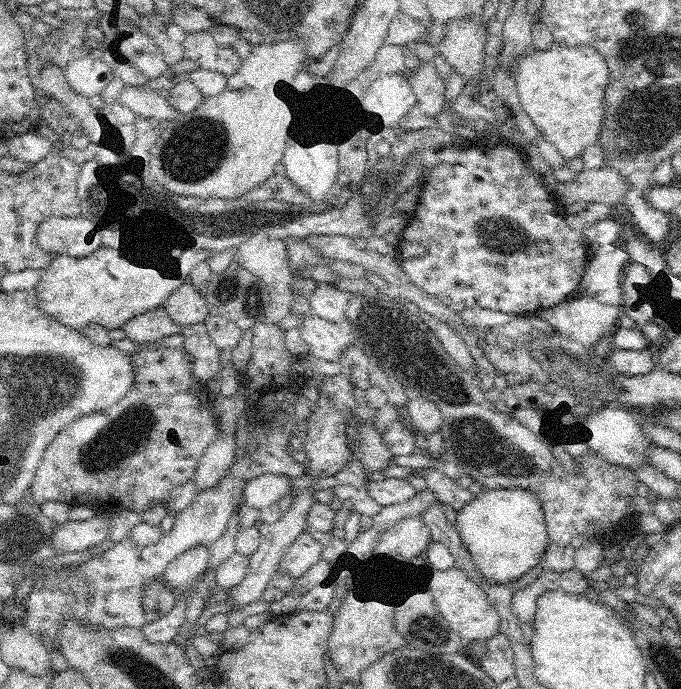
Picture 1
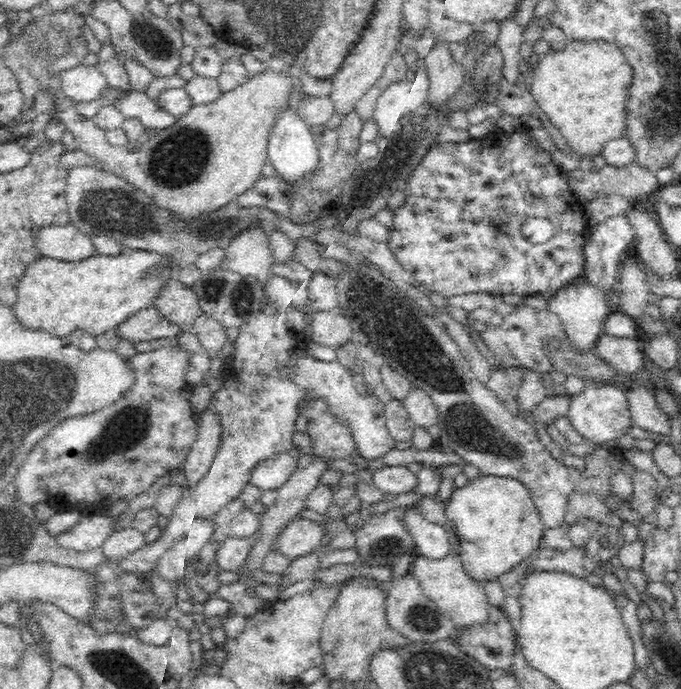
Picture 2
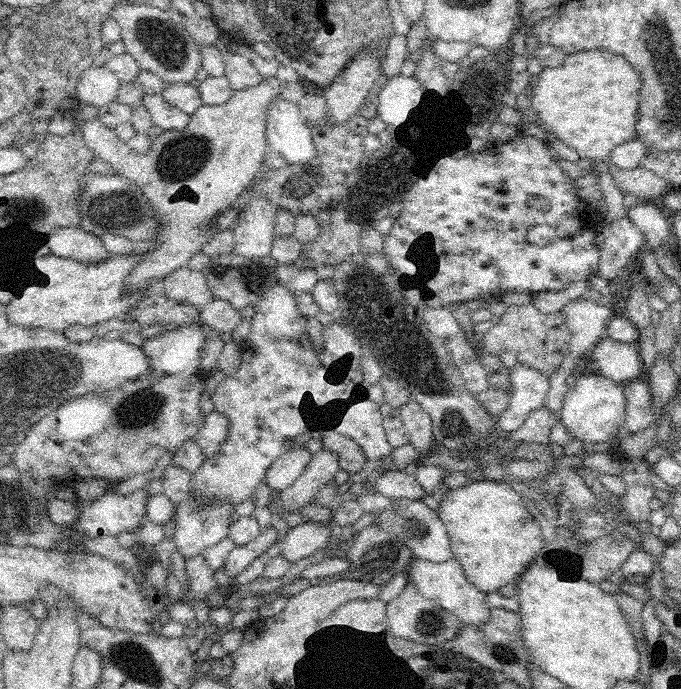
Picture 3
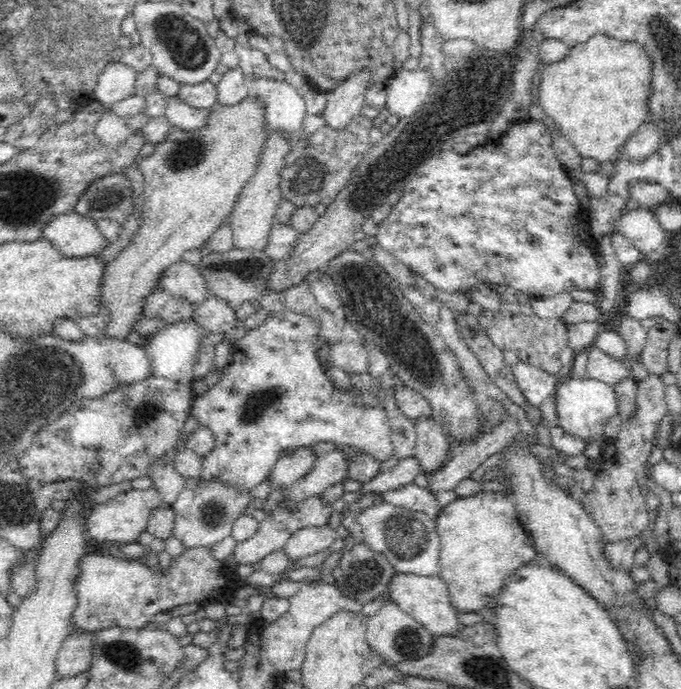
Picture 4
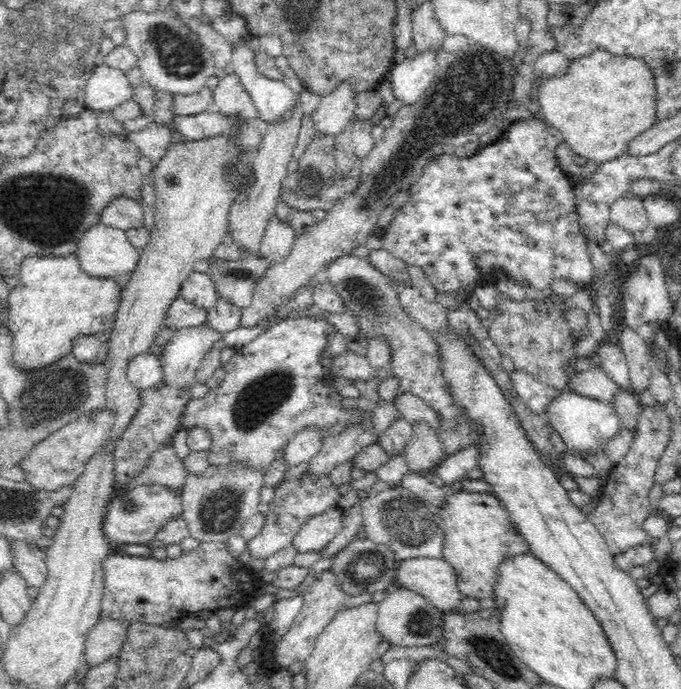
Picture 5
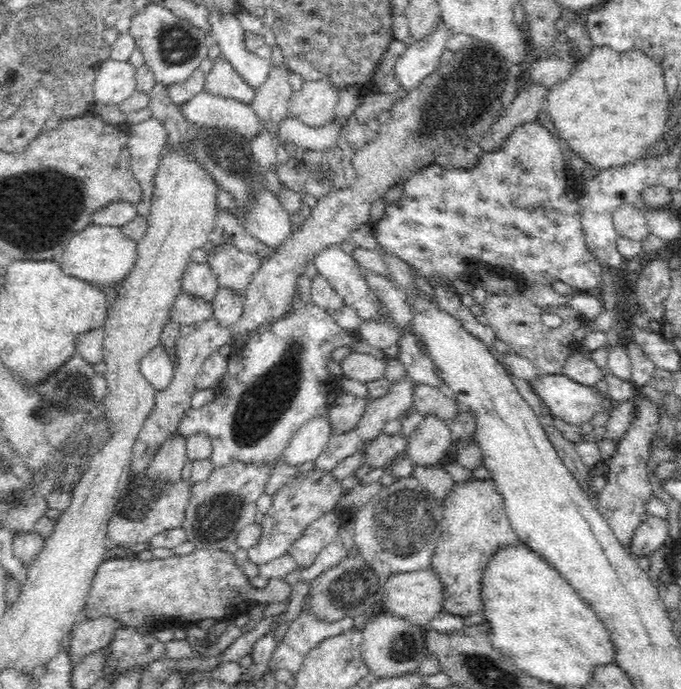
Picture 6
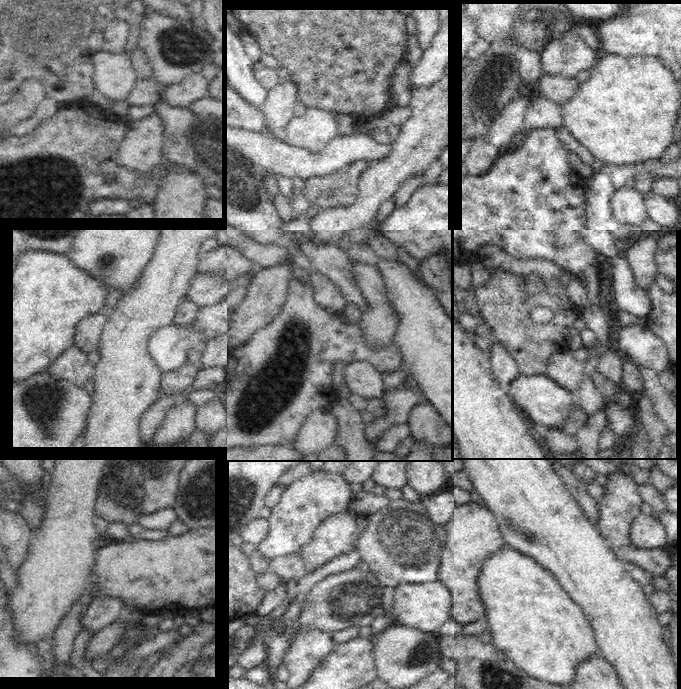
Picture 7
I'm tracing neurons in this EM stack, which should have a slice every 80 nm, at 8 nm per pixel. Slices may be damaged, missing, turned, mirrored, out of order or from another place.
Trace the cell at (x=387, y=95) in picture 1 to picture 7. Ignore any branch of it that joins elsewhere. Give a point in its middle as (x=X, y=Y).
(x=431, y=67)

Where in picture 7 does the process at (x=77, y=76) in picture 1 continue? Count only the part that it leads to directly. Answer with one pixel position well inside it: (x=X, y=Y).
(x=114, y=76)

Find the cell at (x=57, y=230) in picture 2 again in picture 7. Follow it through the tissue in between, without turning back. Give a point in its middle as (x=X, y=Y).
(x=115, y=248)

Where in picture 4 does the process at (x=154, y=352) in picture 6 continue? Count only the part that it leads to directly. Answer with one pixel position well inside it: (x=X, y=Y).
(x=24, y=382)

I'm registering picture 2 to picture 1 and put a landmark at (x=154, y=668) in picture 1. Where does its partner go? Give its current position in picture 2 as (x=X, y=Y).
(x=140, y=672)

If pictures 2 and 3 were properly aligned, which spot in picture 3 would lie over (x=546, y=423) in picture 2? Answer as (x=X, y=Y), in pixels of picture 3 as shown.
(x=542, y=427)

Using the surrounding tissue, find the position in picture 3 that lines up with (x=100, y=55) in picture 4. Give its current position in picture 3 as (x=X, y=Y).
(x=87, y=61)

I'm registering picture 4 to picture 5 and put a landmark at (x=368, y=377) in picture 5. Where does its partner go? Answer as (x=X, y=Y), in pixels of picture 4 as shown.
(x=373, y=378)

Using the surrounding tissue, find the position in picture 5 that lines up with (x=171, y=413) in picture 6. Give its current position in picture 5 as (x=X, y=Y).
(x=166, y=409)

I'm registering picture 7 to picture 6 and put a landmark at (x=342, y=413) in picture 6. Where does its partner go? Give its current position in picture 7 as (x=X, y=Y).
(x=338, y=420)

